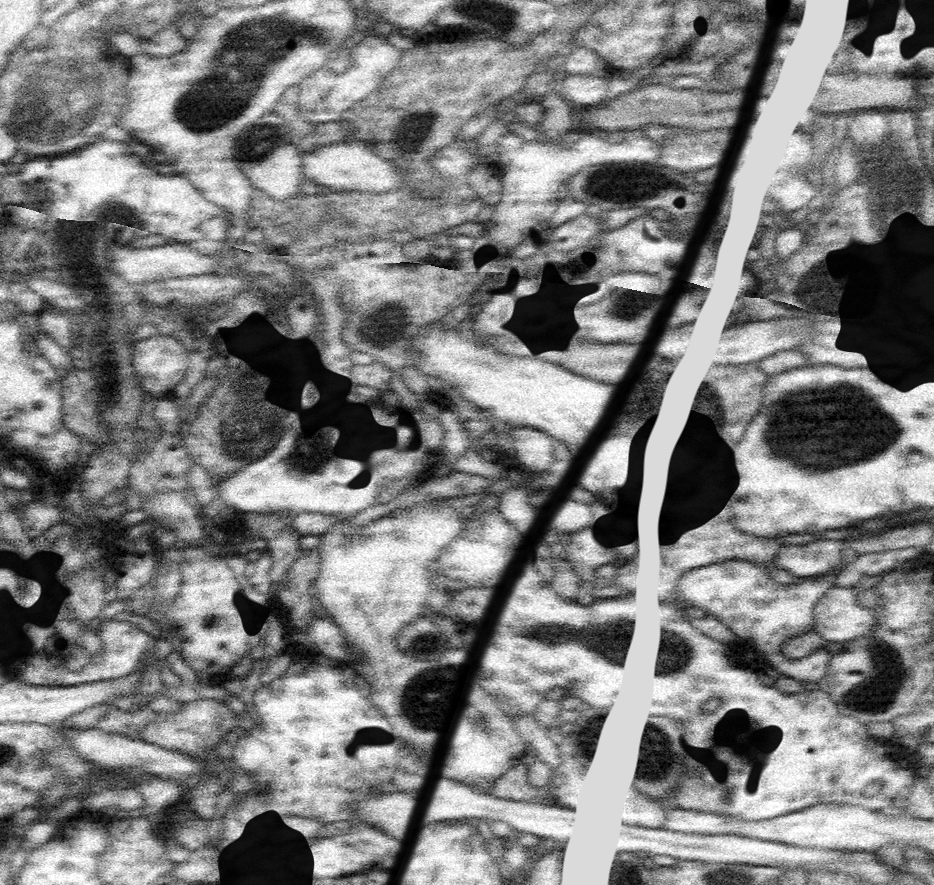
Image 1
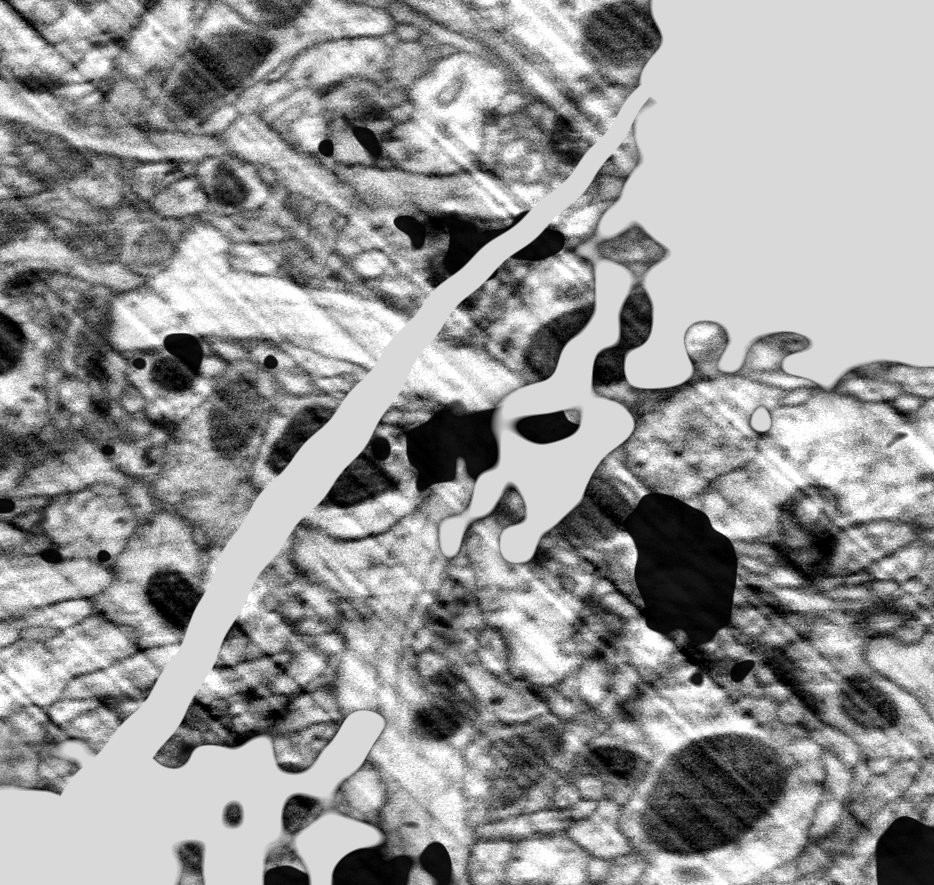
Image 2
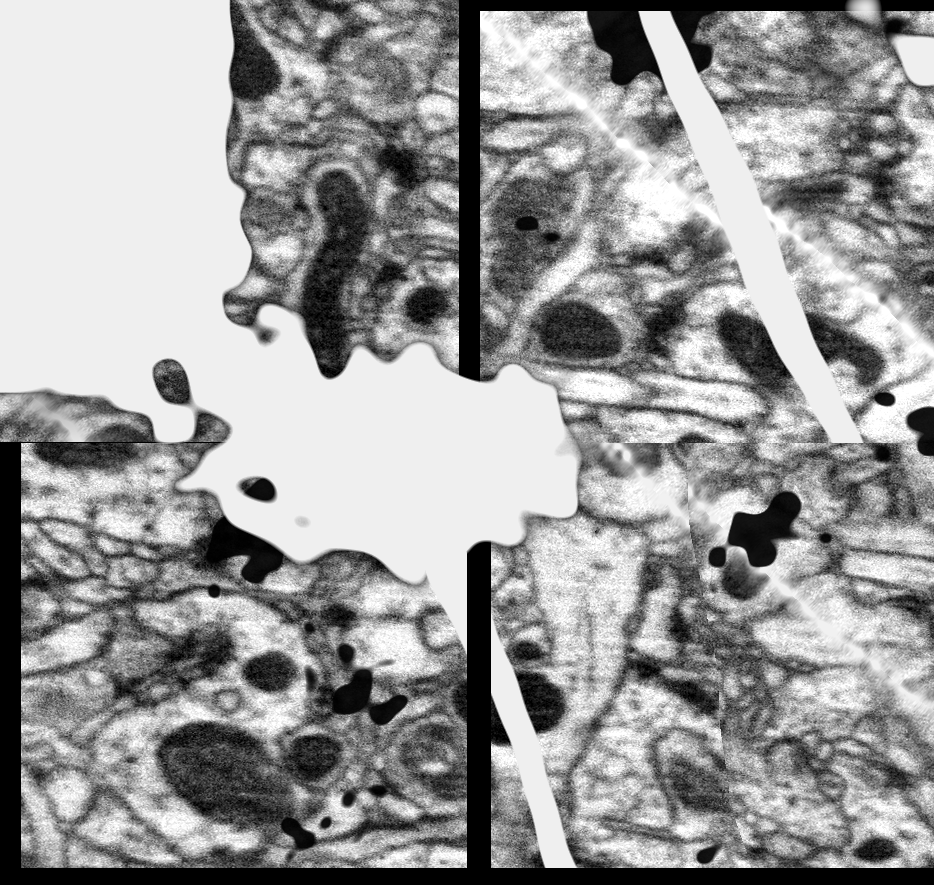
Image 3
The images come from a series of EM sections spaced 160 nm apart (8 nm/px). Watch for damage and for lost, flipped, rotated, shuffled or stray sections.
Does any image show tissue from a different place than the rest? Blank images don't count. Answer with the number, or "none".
none

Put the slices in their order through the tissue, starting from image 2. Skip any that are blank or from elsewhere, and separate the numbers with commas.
2, 3, 1

